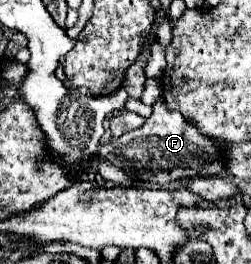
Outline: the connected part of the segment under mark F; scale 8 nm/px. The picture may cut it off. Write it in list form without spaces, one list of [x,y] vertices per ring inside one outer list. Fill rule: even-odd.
[[[159,97],[153,103],[153,115],[143,123],[143,127],[101,145],[99,157],[111,161],[115,167],[139,177],[141,181],[153,181],[155,185],[163,187],[167,183],[191,179],[195,175],[221,175],[227,169],[223,155],[225,145],[227,141],[211,139],[197,131],[195,123],[171,111]],[[207,155],[211,155],[211,163],[205,163]]]

